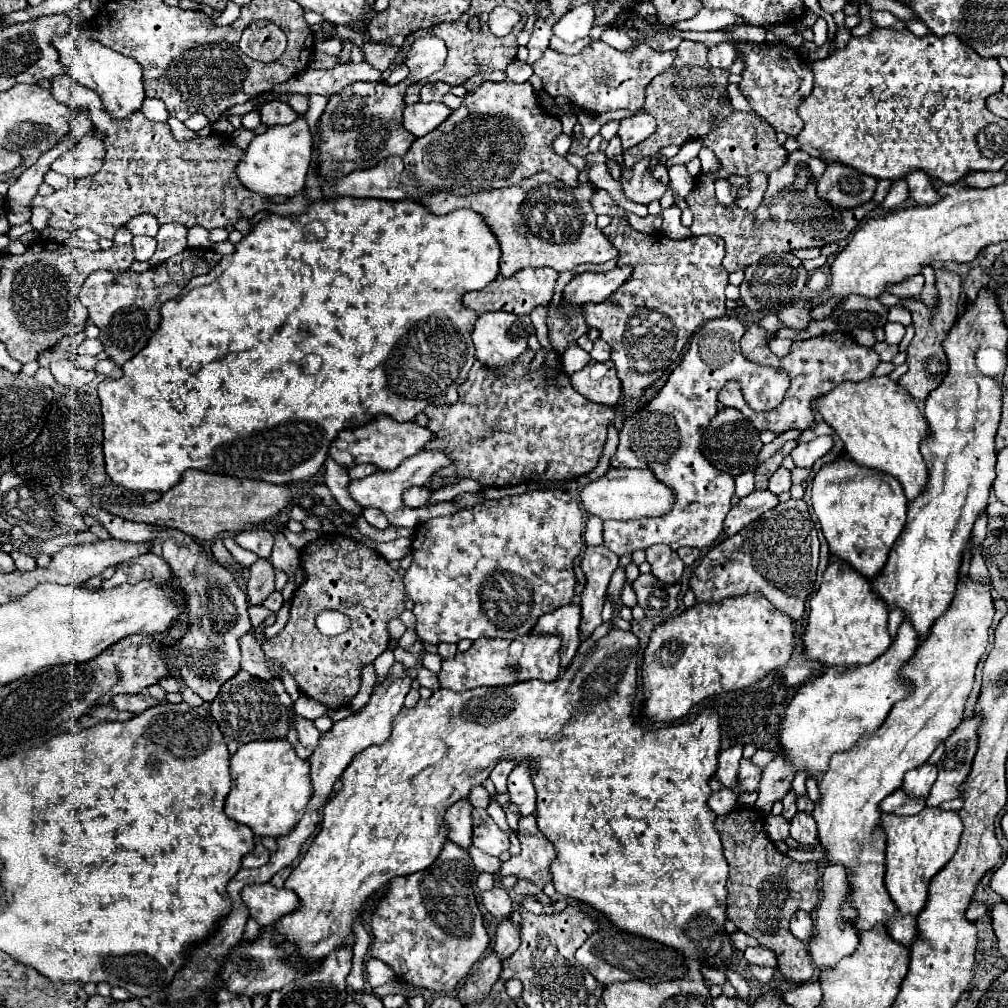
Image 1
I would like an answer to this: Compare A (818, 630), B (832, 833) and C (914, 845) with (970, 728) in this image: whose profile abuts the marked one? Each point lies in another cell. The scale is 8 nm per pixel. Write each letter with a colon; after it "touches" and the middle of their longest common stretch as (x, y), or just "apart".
A: apart
B: touches (954, 730)
C: touches (931, 807)

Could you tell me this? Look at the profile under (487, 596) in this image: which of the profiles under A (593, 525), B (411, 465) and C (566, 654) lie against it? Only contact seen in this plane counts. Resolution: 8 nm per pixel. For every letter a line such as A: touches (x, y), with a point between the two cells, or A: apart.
A: touches (584, 531)
B: touches (425, 521)
C: touches (545, 614)

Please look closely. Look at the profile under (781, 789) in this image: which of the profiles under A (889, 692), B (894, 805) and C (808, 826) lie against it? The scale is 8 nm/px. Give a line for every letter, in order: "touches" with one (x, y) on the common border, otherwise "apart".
A: touches (787, 762)
B: apart
C: apart

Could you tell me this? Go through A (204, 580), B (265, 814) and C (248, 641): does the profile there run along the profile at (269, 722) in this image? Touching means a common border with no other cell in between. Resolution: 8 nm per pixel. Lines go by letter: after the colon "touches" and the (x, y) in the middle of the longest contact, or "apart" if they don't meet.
A: touches (225, 682)
B: touches (263, 740)
C: touches (253, 676)

